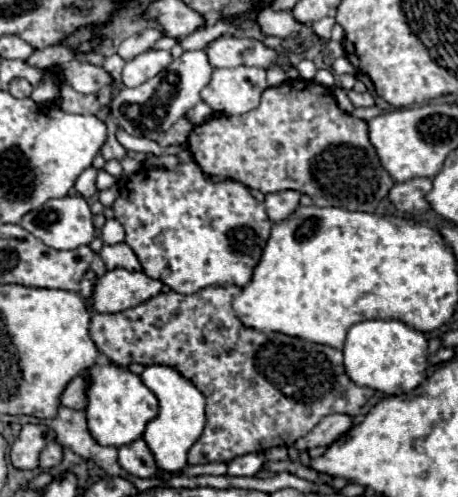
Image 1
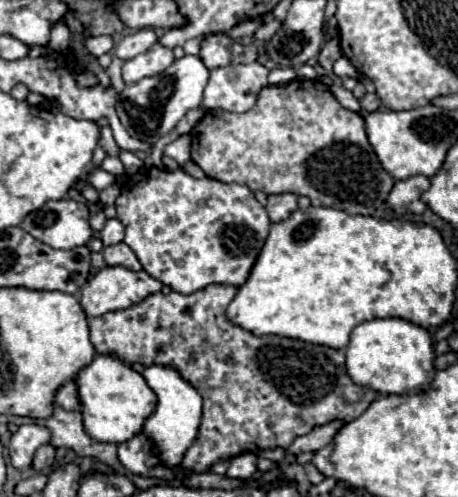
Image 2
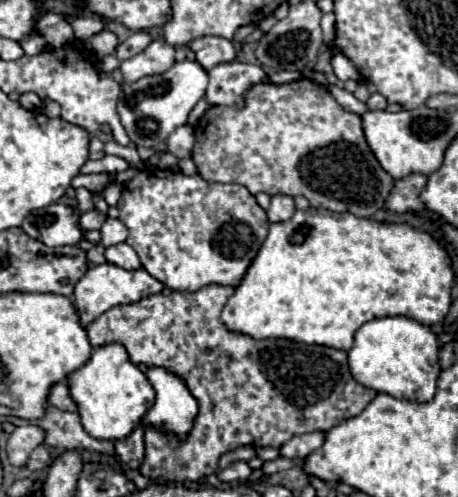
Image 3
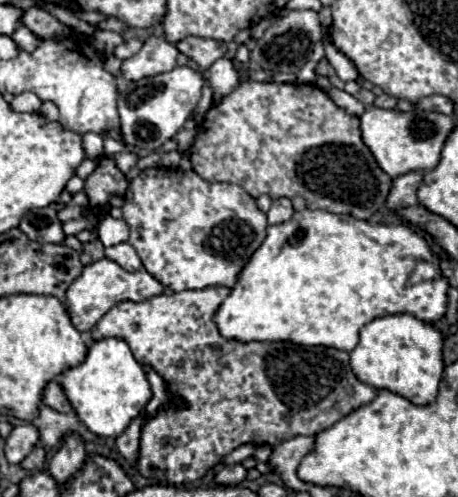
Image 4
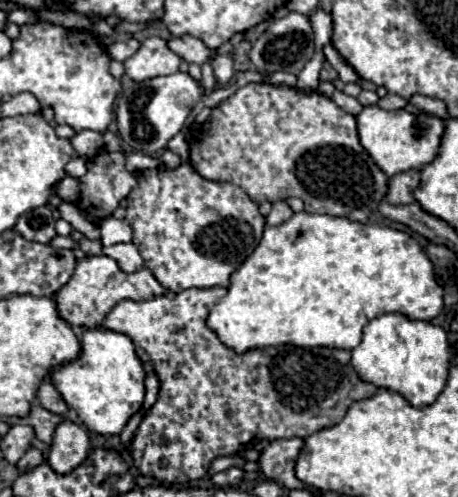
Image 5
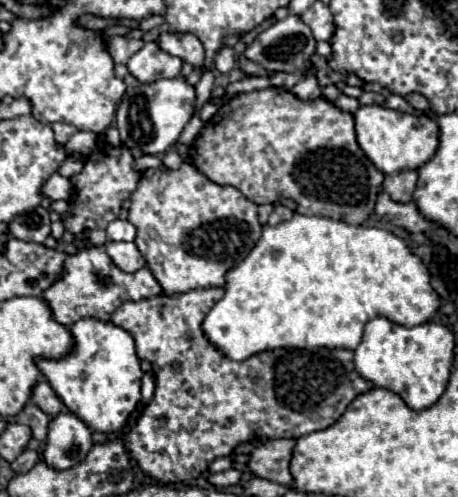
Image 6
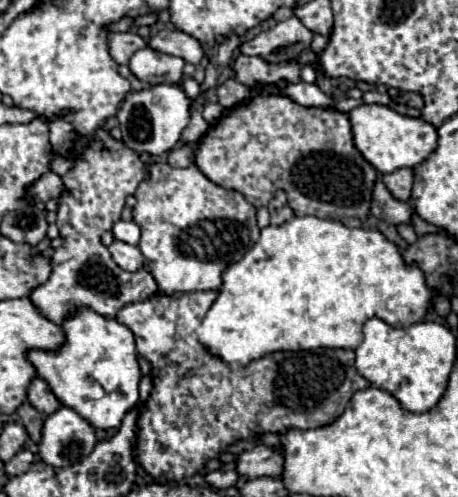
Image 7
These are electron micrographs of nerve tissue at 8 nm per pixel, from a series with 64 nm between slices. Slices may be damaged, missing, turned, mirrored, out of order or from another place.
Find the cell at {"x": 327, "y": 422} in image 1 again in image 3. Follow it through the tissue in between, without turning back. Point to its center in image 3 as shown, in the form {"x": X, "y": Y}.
{"x": 301, "y": 446}

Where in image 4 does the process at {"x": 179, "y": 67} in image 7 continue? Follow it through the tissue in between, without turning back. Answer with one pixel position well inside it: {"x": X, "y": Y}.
{"x": 159, "y": 56}

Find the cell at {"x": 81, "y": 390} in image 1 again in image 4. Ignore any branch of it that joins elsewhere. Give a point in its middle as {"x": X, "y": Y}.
{"x": 55, "y": 397}

